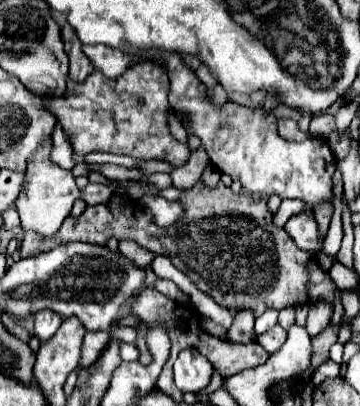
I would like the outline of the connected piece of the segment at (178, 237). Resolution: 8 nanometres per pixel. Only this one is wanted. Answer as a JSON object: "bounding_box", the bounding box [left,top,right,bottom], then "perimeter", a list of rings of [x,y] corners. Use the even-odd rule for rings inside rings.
{"bounding_box":[21,180,337,318],"perimeter":[[[201,180],[187,190],[187,194],[181,198],[185,206],[185,216],[175,222],[169,228],[159,228],[151,222],[147,214],[139,208],[137,202],[127,202],[123,206],[123,212],[119,216],[113,216],[107,208],[107,204],[87,206],[85,212],[79,218],[67,218],[61,226],[61,230],[51,238],[39,238],[37,234],[25,234],[21,244],[21,258],[27,254],[39,254],[43,250],[51,250],[63,242],[95,242],[105,244],[109,236],[117,236],[117,240],[129,238],[135,240],[139,246],[151,250],[153,254],[171,256],[171,262],[175,268],[179,268],[183,274],[189,276],[189,280],[205,294],[209,294],[219,306],[231,308],[231,310],[251,310],[255,318],[259,318],[265,310],[275,308],[287,308],[287,306],[301,306],[301,304],[315,304],[315,302],[327,302],[333,306],[337,286],[331,280],[331,276],[321,268],[315,254],[307,254],[295,246],[291,236],[273,224],[273,212],[267,208],[267,202],[261,198],[251,198],[245,194],[233,194],[231,188],[219,184],[215,190],[207,190]]]}

